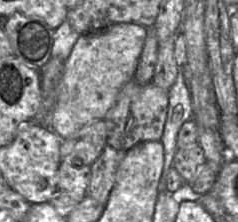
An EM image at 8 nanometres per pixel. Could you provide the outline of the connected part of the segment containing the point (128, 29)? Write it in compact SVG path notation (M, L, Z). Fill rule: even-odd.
M117 23L96 33L80 35L64 62L64 72L57 86L56 100L46 127L55 132L61 140L65 140L86 124L103 120L115 104L123 86L134 78L146 35L147 28L134 23Z

